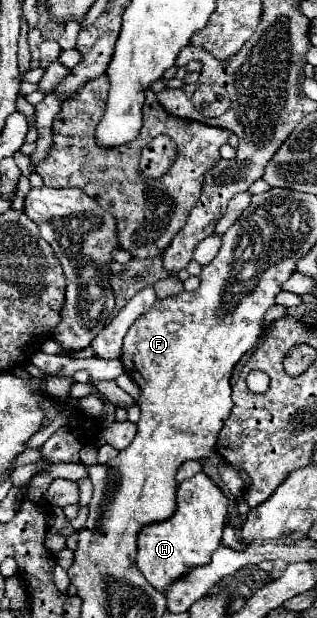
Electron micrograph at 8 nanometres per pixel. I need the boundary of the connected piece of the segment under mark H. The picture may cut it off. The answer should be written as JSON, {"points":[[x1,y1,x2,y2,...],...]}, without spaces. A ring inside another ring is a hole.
{"points":[[199,471,195,477,185,479,177,487,177,511,173,517,157,523,145,525,137,535,137,565,145,579,163,591,171,581,179,579,179,575,187,573,187,569,197,565,207,565,211,561,211,553,219,547,225,517,229,509,229,499,225,493,213,483,213,479]]}

